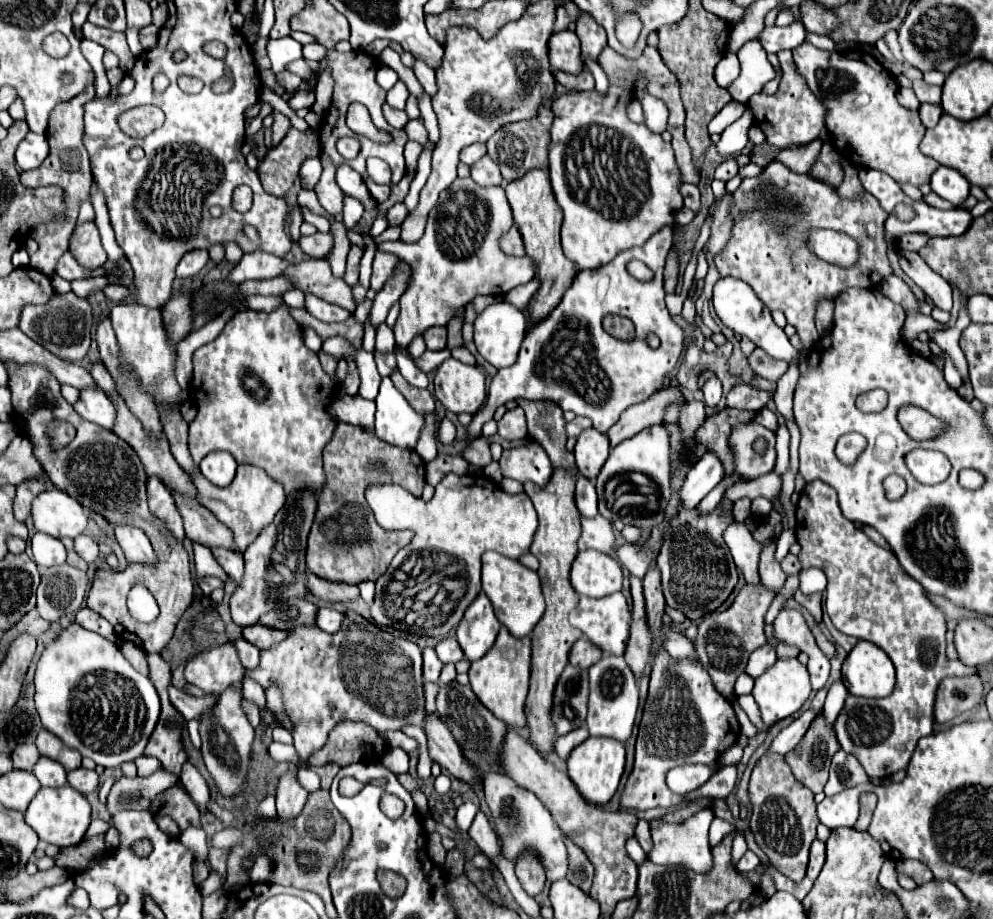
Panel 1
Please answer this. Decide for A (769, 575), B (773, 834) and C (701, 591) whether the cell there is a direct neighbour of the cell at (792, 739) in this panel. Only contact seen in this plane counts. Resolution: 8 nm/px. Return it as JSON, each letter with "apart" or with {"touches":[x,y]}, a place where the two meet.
{"A":"apart","B":{"touches":[775,753]},"C":"apart"}

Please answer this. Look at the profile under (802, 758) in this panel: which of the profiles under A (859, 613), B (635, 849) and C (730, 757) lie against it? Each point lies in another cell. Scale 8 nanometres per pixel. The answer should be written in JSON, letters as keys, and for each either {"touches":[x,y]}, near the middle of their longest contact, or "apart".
{"A":{"touches":[836,736]},"B":"apart","C":"apart"}

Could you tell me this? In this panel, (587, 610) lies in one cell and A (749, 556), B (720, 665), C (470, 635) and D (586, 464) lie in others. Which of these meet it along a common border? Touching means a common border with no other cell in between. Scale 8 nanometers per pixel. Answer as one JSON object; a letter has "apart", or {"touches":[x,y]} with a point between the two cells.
{"A":"apart","B":"apart","C":"apart","D":"apart"}

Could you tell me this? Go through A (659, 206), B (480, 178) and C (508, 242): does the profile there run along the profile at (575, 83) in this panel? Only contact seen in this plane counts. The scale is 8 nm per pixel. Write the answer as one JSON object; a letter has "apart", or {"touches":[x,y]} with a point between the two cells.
{"A":{"touches":[579,90]},"B":"apart","C":"apart"}

